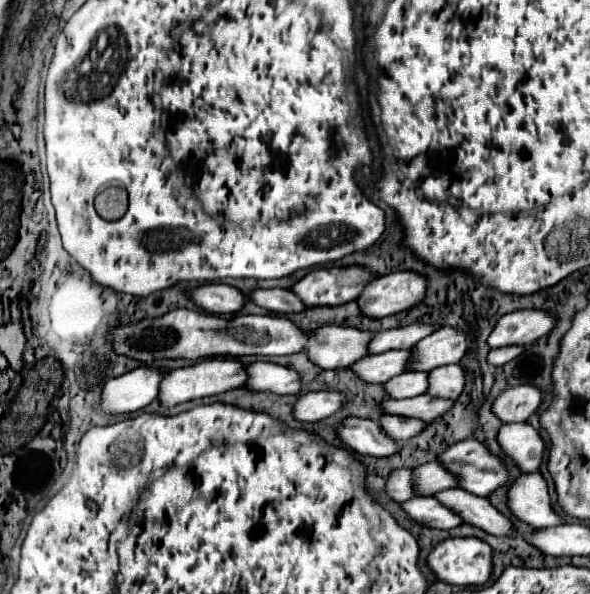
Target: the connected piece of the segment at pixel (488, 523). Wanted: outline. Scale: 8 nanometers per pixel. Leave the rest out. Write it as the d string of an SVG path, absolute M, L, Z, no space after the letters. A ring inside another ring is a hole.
M448 488L436 492L434 498L440 500L442 506L456 512L464 524L472 524L494 536L514 534L510 520L504 514L500 514L488 500L474 496L472 492L464 492L462 488Z

